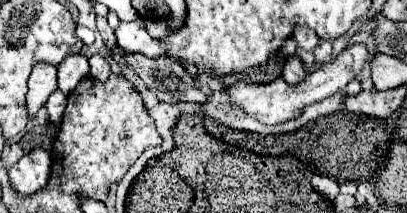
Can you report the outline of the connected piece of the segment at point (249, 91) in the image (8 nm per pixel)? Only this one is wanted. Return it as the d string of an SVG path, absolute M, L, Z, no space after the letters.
M351 44L347 50L343 50L335 60L323 64L321 68L317 68L315 72L311 72L305 82L291 86L287 82L283 82L283 78L273 80L269 84L247 84L247 82L235 82L233 86L225 88L225 94L229 96L231 104L241 108L247 116L257 118L263 124L279 124L285 122L289 118L295 118L307 104L319 102L335 92L343 92L345 86L355 80L361 74L361 68L365 66L365 62L369 62L369 50L367 44Z

